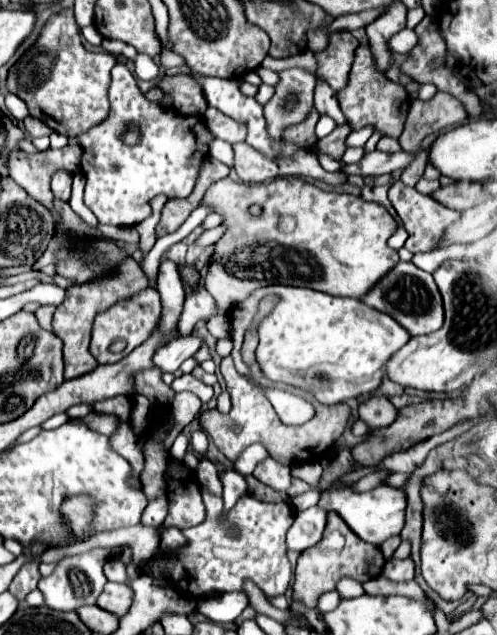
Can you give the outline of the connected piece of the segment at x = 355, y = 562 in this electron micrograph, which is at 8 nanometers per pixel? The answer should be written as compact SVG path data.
M329 513L327 517L327 527L325 527L325 537L339 533L341 539L339 543L317 543L309 549L305 549L299 555L297 561L297 569L295 569L295 583L293 583L293 599L301 599L307 607L317 607L319 595L327 593L327 591L335 591L339 579L343 577L351 577L359 583L365 583L373 577L377 577L381 573L381 567L385 563L383 553L379 551L379 547L369 545L365 541L361 541L349 527L347 523L337 515L337 513Z

